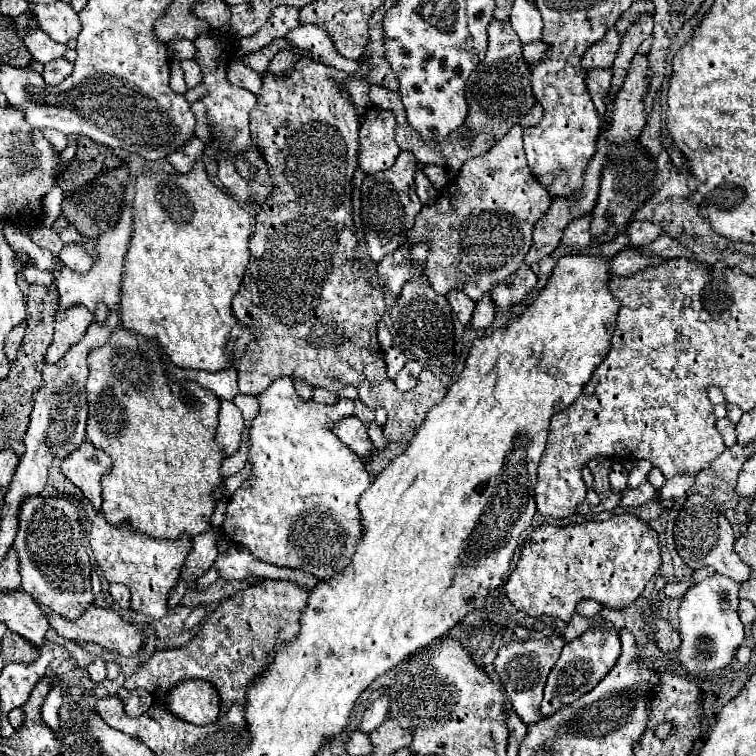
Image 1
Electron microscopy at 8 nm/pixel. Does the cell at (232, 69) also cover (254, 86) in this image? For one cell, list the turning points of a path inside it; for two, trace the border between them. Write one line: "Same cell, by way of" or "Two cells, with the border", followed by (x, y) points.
Same cell, by way of (244, 73)

